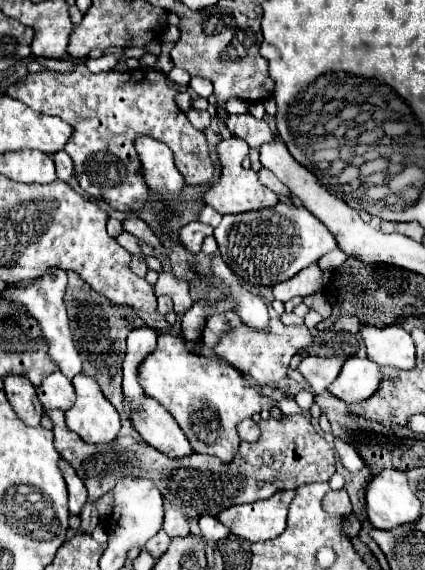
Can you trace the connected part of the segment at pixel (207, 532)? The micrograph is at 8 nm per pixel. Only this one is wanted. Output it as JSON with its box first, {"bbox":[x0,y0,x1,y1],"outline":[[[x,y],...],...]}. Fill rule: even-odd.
{"bbox":[200,514,230,542],"outline":[[[208,514],[200,518],[200,530],[206,542],[218,542],[230,534],[230,530],[216,516],[208,516]]]}

